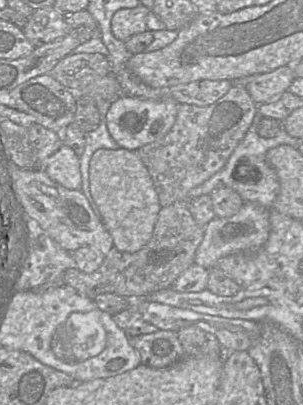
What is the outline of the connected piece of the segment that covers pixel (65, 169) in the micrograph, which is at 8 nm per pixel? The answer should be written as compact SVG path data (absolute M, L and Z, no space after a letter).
M63 144L45 160L43 170L55 182L70 190L81 190L80 157Z

